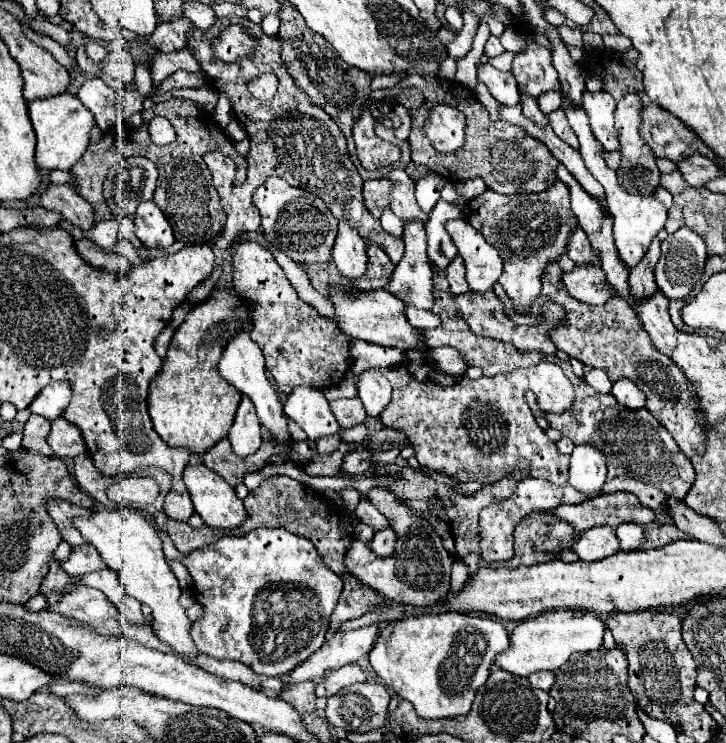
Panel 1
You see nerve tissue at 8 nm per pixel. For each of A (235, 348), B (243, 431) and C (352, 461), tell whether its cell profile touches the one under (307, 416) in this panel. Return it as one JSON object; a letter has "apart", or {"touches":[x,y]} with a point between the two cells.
{"A":{"touches":[283,409]},"B":"apart","C":"apart"}

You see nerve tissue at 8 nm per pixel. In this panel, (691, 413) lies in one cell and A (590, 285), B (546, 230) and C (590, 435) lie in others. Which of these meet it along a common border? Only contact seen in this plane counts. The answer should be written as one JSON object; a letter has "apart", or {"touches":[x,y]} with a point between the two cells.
{"A":{"touches":[578,299]},"B":{"touches":[534,300]},"C":{"touches":[668,432]}}

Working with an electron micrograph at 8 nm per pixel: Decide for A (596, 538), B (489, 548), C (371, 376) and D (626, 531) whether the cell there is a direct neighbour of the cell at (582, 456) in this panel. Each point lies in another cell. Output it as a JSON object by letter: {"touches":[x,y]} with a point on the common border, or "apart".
{"A":"apart","B":{"touches":[576,490]},"C":"apart","D":"apart"}

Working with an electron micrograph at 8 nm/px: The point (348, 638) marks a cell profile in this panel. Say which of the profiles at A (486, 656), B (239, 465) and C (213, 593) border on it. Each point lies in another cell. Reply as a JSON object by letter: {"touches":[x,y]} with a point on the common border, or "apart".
{"A":{"touches":[374,640]},"B":"apart","C":{"touches":[306,658]}}

